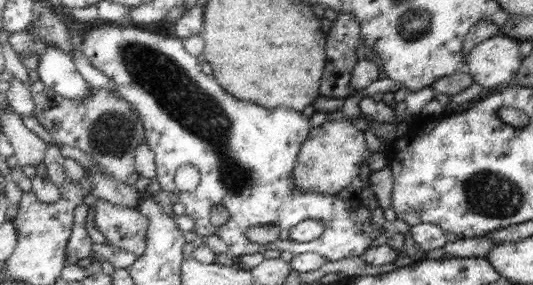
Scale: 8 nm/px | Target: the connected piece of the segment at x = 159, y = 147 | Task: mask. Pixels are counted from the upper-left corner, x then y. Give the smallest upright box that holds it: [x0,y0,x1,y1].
[81,23,376,261]

